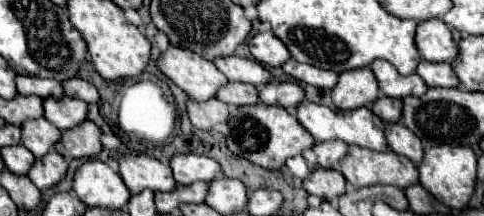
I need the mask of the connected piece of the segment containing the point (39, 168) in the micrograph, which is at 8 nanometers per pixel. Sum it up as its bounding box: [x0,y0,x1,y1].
[29,151,67,191]

